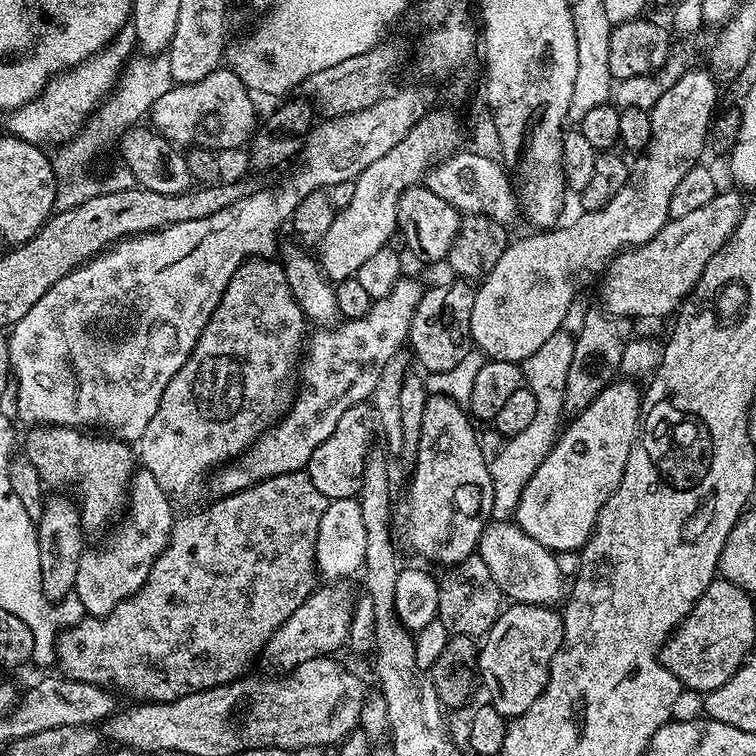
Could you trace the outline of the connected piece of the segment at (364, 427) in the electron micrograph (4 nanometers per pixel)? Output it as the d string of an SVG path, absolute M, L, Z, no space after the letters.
M371 403L350 406L350 410L344 411L342 418L338 418L334 434L330 434L330 438L326 438L326 442L322 442L322 446L318 446L314 454L310 454L306 469L308 477L328 501L359 497L360 488L364 484L366 462L373 451L372 432L374 436L377 424L376 413L373 412Z

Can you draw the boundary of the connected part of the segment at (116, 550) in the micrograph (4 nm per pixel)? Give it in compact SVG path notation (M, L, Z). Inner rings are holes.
M141 467L133 471L122 519L107 533L109 536L105 544L97 548L85 547L78 562L74 596L88 616L108 616L110 610L118 606L118 602L130 598L144 585L154 562L170 542L174 523L171 503L173 501L168 493L162 490L162 486L158 486L150 470Z

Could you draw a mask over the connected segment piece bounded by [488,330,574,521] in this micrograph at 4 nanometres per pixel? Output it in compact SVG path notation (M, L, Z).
M567 331L555 332L546 342L542 342L539 350L534 350L530 358L523 361L524 384L531 387L538 410L534 410L534 418L530 426L522 430L522 434L514 434L503 441L504 448L491 457L488 469L494 486L494 506L492 520L511 521L516 515L516 503L520 501L526 482L542 466L544 459L557 442L562 431L560 419L566 416L564 411L564 395L566 394L566 378L570 374L570 361L574 359L574 339L567 336Z

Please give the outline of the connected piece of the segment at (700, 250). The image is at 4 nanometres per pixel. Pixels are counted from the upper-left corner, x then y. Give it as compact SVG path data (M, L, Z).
M717 191L706 206L698 206L698 210L690 210L690 214L669 219L650 242L626 248L610 260L599 277L603 311L629 318L671 317L688 299L698 278L702 278L702 270L706 270L706 262L710 262L731 238L744 214L745 201L740 201L739 191L733 191Z

